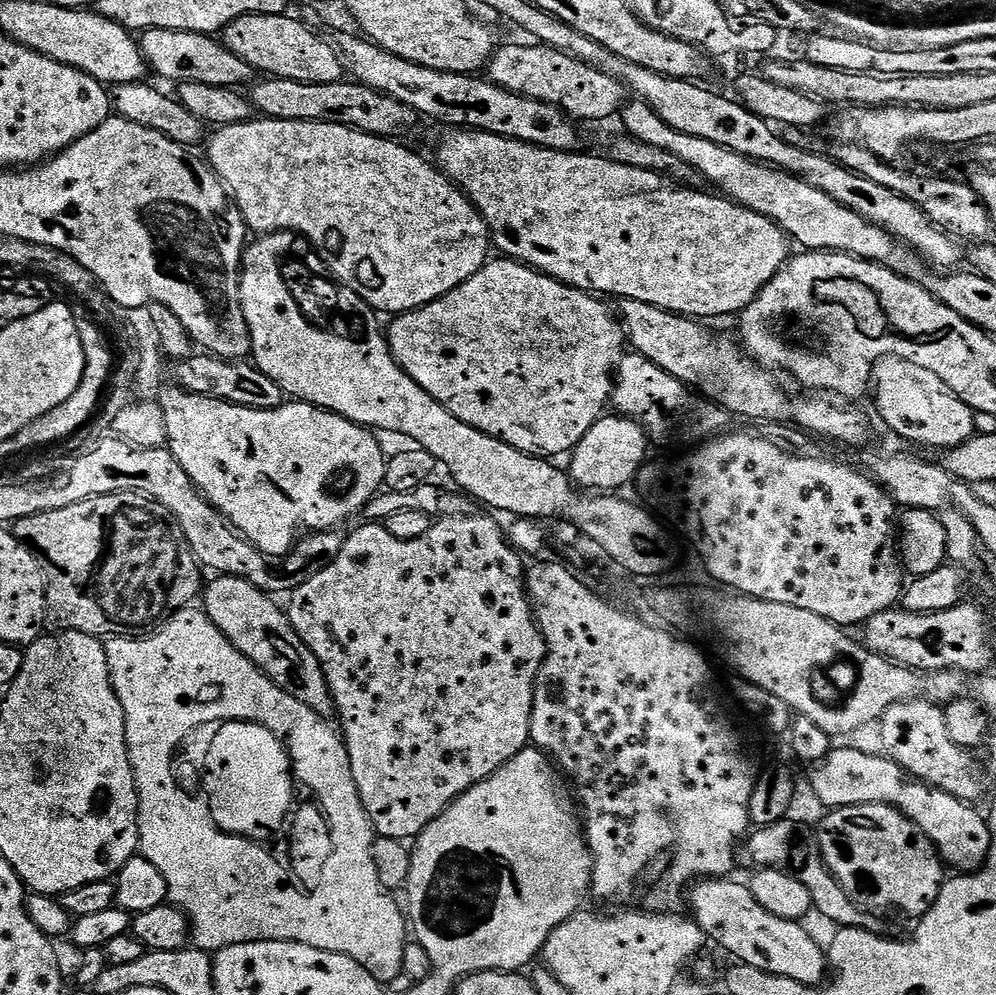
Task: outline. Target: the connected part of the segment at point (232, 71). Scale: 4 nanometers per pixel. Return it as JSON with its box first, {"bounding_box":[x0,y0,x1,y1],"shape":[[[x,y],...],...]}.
{"bounding_box":[138,30,254,89],"shape":[[[150,30],[138,36],[144,63],[164,80],[173,80],[176,86],[186,82],[203,82],[205,86],[239,89],[240,84],[251,85],[254,70],[238,54],[234,54],[216,36],[194,34],[186,30]]]}

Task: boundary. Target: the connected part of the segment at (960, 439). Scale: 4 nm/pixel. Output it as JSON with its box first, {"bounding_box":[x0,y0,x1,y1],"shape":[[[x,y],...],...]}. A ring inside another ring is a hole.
{"bounding_box":[874,365,976,450],"shape":[[[905,365],[900,372],[900,384],[878,384],[874,388],[876,408],[885,426],[912,444],[947,450],[966,443],[976,432],[975,415],[970,405],[964,404],[942,378],[925,368]]]}

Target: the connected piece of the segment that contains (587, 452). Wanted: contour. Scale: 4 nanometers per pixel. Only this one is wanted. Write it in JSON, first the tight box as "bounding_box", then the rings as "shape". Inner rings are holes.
{"bounding_box":[570,414,650,494],"shape":[[[605,414],[600,417],[598,422],[594,422],[590,426],[590,430],[586,430],[582,442],[578,442],[578,446],[572,449],[570,453],[570,459],[572,459],[572,468],[570,467],[572,483],[581,490],[591,490],[596,494],[615,493],[620,490],[616,488],[624,488],[631,480],[633,483],[639,477],[642,465],[649,459],[649,457],[647,458],[648,447],[650,447],[648,435],[645,434],[640,425],[632,420],[627,420],[626,417],[619,414]]]}

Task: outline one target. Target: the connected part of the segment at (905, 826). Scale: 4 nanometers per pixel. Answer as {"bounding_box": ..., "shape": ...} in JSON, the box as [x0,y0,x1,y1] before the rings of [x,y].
{"bounding_box":[817,804,946,920],"shape":[[[859,804],[854,807],[844,807],[829,811],[828,815],[820,824],[818,824],[817,836],[819,838],[819,846],[823,852],[823,860],[827,864],[827,868],[838,878],[839,884],[843,886],[847,894],[860,908],[870,914],[876,912],[886,912],[888,910],[898,910],[904,912],[908,916],[912,916],[914,920],[920,919],[928,912],[930,906],[937,901],[938,895],[941,894],[941,888],[946,879],[946,866],[938,855],[937,850],[932,842],[925,835],[920,834],[918,826],[914,826],[912,822],[904,814],[894,807],[885,804]]]}

